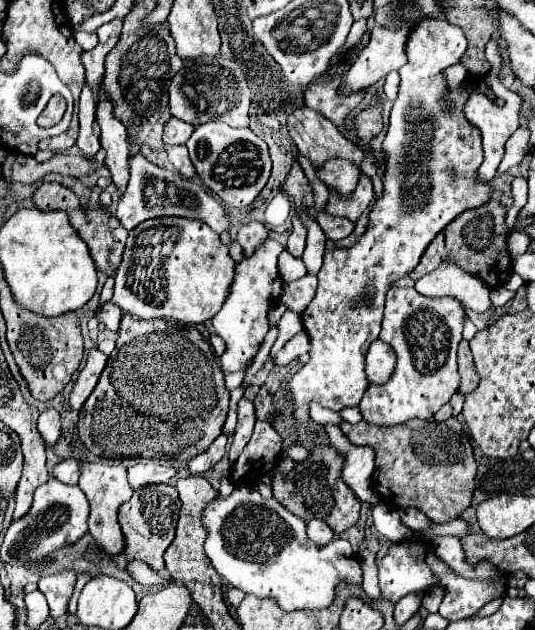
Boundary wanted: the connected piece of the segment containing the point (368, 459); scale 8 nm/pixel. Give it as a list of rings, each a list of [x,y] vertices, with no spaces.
[[[326,426],[326,434],[330,444],[338,448],[338,454],[344,458],[342,480],[360,500],[372,506],[378,504],[380,496],[374,488],[374,482],[370,480],[374,472],[374,450],[370,446],[354,446],[338,426]]]

